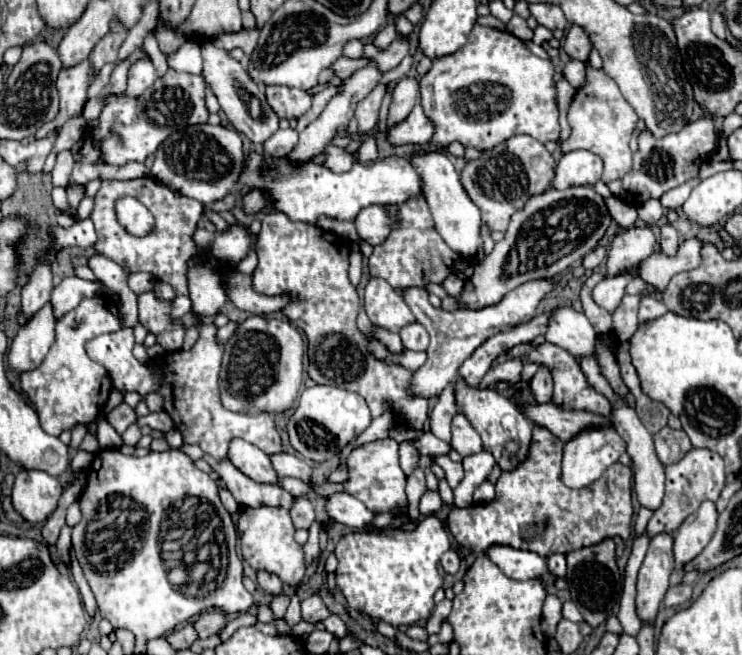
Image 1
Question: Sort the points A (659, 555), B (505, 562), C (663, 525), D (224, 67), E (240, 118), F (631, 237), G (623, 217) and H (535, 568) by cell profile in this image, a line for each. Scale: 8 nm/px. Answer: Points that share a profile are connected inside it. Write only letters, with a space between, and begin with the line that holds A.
A
B H
C
D E
F
G

